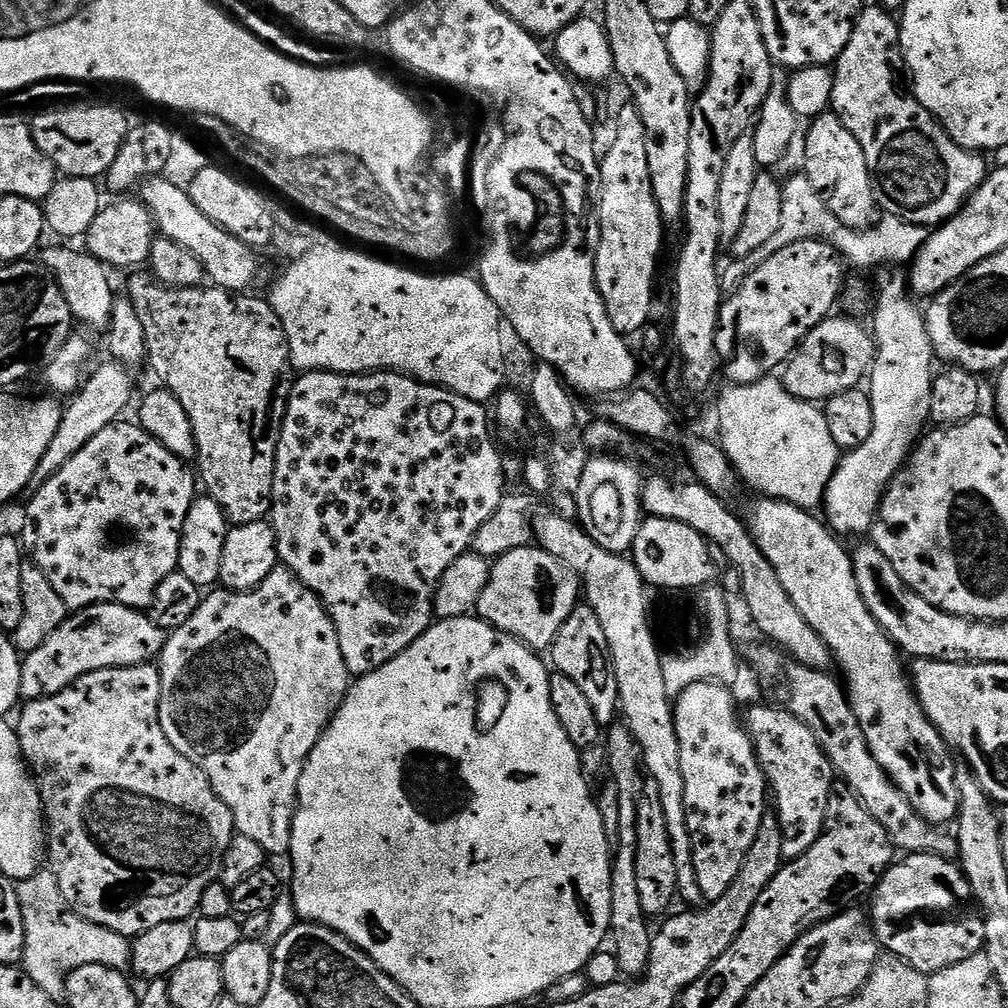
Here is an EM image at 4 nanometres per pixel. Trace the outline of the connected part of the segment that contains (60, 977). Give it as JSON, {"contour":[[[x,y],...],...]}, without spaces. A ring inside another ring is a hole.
{"contour":[[[51,870],[35,872],[30,878],[19,881],[16,884],[16,893],[18,906],[22,906],[22,922],[26,930],[22,968],[44,992],[55,993],[58,982],[63,981],[75,968],[87,964],[124,966],[129,963],[129,941],[117,932],[83,920],[79,914],[73,912],[62,898],[62,890],[58,890],[58,882]]]}

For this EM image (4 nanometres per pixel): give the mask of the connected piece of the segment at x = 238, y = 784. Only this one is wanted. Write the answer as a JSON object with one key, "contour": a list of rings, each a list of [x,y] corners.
{"contour":[[[277,566],[270,574],[270,578],[266,578],[266,582],[251,588],[248,592],[209,591],[201,599],[198,610],[194,610],[190,622],[171,629],[170,635],[165,639],[164,648],[160,651],[158,667],[160,669],[160,721],[170,746],[174,746],[178,754],[190,758],[190,762],[194,762],[194,766],[198,766],[198,770],[206,774],[214,794],[218,794],[218,798],[226,802],[239,835],[258,842],[258,846],[262,846],[262,850],[269,857],[280,855],[283,857],[288,851],[292,837],[292,819],[296,813],[296,795],[302,770],[306,766],[310,750],[314,750],[314,746],[324,735],[324,731],[332,721],[332,716],[339,710],[350,687],[346,658],[342,658],[336,627],[328,617],[327,610],[324,609],[324,601],[319,600],[290,569],[283,566]]]}

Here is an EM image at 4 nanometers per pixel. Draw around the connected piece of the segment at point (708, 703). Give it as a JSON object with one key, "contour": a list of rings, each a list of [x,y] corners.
{"contour":[[[715,679],[695,682],[675,697],[672,710],[682,760],[682,782],[686,788],[694,874],[698,874],[698,886],[702,886],[708,902],[722,898],[730,890],[766,815],[764,772],[756,763],[752,739],[741,721],[740,724],[736,721],[736,700],[732,694],[731,687],[724,687]]]}

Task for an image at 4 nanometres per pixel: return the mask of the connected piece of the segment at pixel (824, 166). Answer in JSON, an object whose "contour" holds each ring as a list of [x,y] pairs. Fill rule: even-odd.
{"contour":[[[831,110],[816,117],[807,129],[806,166],[803,175],[810,178],[814,190],[818,190],[834,218],[851,228],[871,228],[878,219],[878,192],[858,138],[850,134],[843,119]]]}

